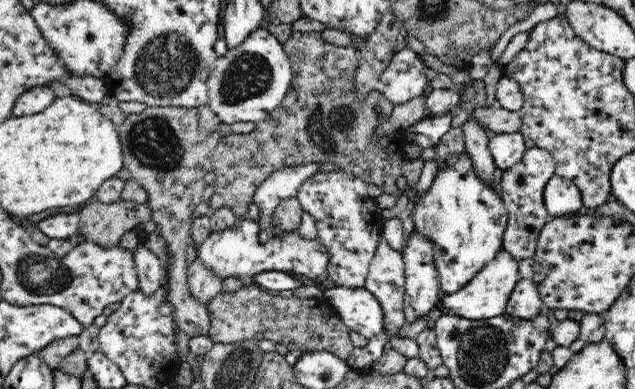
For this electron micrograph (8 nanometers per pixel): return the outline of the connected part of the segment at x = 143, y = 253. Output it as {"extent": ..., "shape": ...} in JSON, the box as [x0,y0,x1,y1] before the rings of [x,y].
{"extent":[134,243,164,295],"shape":[[[141,243],[135,249],[134,266],[138,275],[138,290],[145,295],[153,295],[164,280],[164,266],[161,260]]]}

